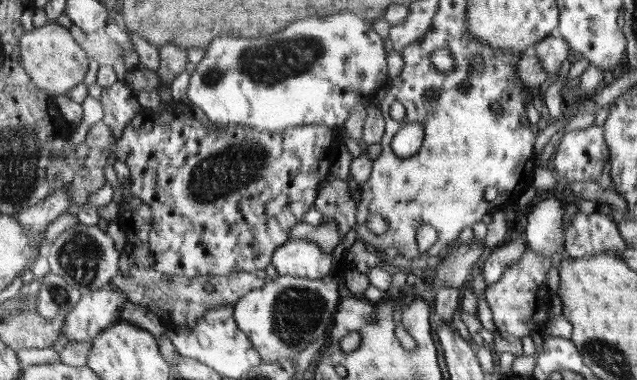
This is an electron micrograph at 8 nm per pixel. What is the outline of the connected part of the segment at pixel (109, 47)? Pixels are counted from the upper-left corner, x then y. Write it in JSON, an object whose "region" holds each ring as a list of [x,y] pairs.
{"region":[[[105,25],[100,31],[94,33],[84,33],[85,39],[80,43],[80,47],[86,51],[88,61],[90,61],[90,69],[84,77],[83,84],[86,86],[95,83],[100,67],[102,65],[115,65],[114,61],[124,56],[122,49],[112,40],[109,39],[105,33]]]}

